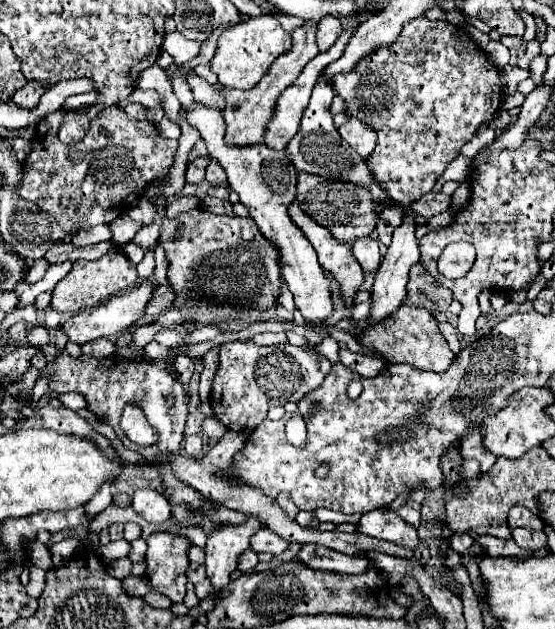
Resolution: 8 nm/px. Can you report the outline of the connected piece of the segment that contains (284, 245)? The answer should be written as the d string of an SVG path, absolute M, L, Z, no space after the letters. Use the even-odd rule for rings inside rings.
M195 103L191 109L187 109L187 123L201 133L201 139L207 145L207 151L211 157L219 161L219 165L227 173L227 183L237 195L241 197L241 203L249 209L251 219L257 223L259 231L281 255L281 273L285 283L289 285L297 309L303 313L303 317L311 323L309 327L313 331L325 331L321 325L323 317L327 317L333 311L331 293L329 293L329 279L323 271L323 267L317 261L317 253L313 245L305 239L305 235L299 231L299 227L289 219L289 205L295 201L295 183L297 183L297 169L289 161L285 151L275 151L265 147L263 143L257 143L257 147L229 147L225 143L225 119L221 109L213 109L203 103Z

